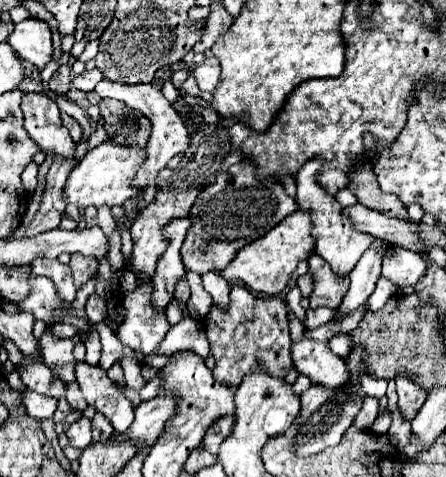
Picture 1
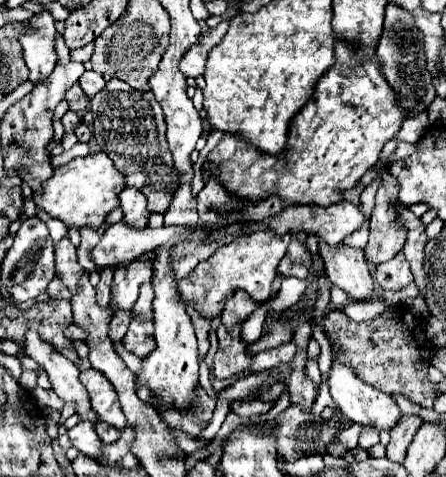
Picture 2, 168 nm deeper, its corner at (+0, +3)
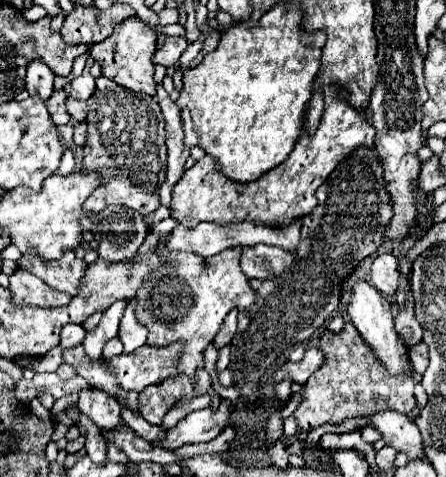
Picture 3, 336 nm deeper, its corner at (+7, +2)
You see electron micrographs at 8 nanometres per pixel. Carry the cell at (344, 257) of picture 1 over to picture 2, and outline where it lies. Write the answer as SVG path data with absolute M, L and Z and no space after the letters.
M321 241L319 253L333 285L343 289L353 301L367 301L375 297L375 281L361 249L347 247L343 243L331 247Z

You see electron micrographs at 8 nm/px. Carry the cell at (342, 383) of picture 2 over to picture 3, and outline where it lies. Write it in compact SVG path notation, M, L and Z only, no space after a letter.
M376 410L368 414L366 420L368 426L384 436L384 442L388 446L394 446L398 452L408 454L408 460L420 458L424 454L420 430L406 414L400 414L396 410Z

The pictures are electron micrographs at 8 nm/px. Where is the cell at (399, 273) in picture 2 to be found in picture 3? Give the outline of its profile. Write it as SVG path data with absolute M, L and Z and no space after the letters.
M378 254L372 264L370 284L384 296L394 296L398 288L398 260L394 254Z

